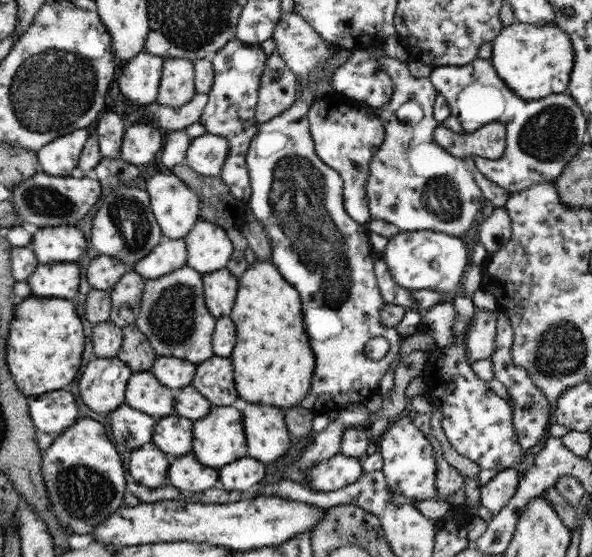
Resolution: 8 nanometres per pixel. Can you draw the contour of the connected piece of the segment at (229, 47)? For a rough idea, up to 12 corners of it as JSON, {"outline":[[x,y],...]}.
{"outline":[[235,36],[211,56],[199,123],[230,140],[220,177],[246,203],[246,158],[266,68],[262,46]]}

